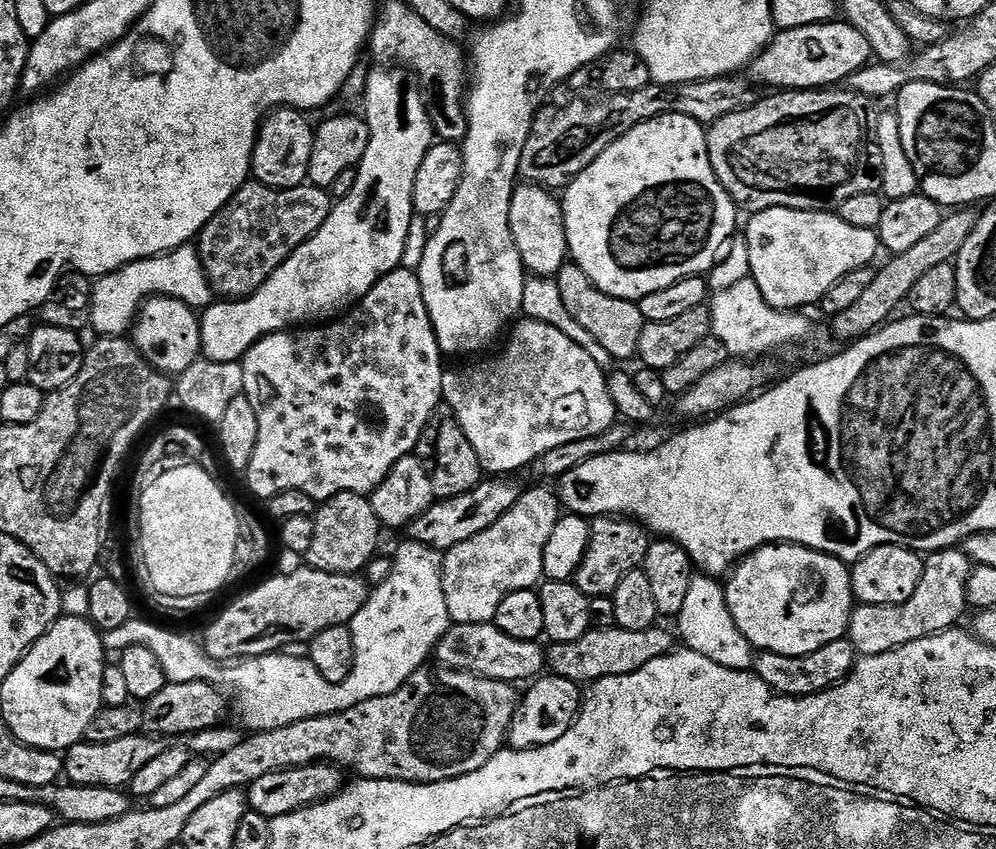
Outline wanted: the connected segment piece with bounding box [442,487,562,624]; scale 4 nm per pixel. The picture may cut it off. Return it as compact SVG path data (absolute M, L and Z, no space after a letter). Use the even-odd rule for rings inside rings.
M531 488L518 498L518 502L490 530L482 530L482 534L474 534L474 538L466 538L466 542L458 542L458 546L443 553L444 573L442 586L446 594L446 610L453 624L490 624L498 614L498 606L502 606L502 598L514 590L535 589L541 583L544 567L542 554L546 550L546 542L560 521L562 505L555 491L547 492L544 488Z

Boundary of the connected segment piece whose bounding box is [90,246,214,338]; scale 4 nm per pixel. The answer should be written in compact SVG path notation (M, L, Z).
M185 246L173 252L163 252L160 256L142 258L99 277L92 286L90 323L100 338L123 337L135 325L141 306L154 296L174 298L197 310L213 303L212 285L208 282L200 253L195 247Z

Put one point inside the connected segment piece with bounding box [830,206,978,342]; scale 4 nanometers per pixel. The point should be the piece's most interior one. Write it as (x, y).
(877, 305)

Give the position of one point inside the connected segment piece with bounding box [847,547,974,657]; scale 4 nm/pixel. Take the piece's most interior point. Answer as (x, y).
(938, 604)

